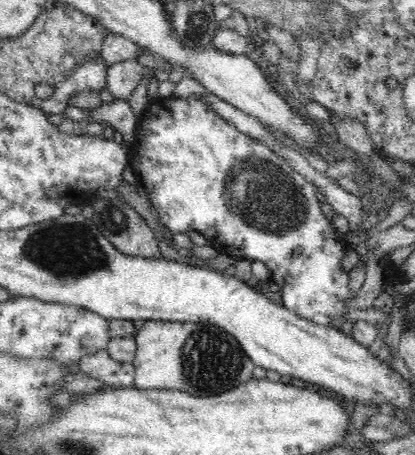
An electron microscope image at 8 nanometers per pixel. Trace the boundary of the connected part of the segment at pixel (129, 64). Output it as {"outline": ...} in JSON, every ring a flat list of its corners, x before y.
{"outline":[[137,60,116,62,108,67,106,90,116,99,127,100,144,79,144,67]]}

